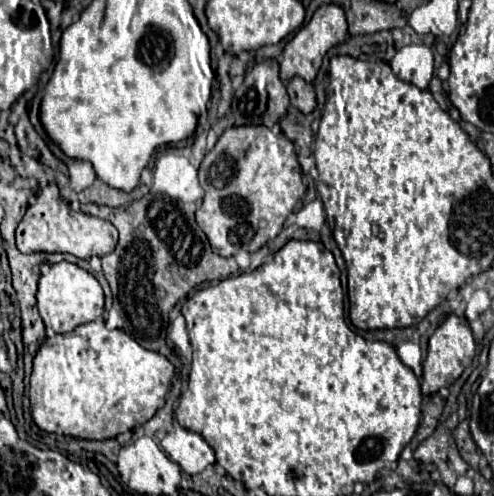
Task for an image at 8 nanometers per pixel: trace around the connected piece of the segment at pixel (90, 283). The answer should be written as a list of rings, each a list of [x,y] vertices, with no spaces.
[[[59,262],[43,270],[37,290],[37,302],[45,326],[53,328],[55,332],[71,332],[73,328],[99,318],[105,306],[103,288],[97,282],[97,278],[87,270],[79,268],[77,264],[69,264],[69,262]]]

